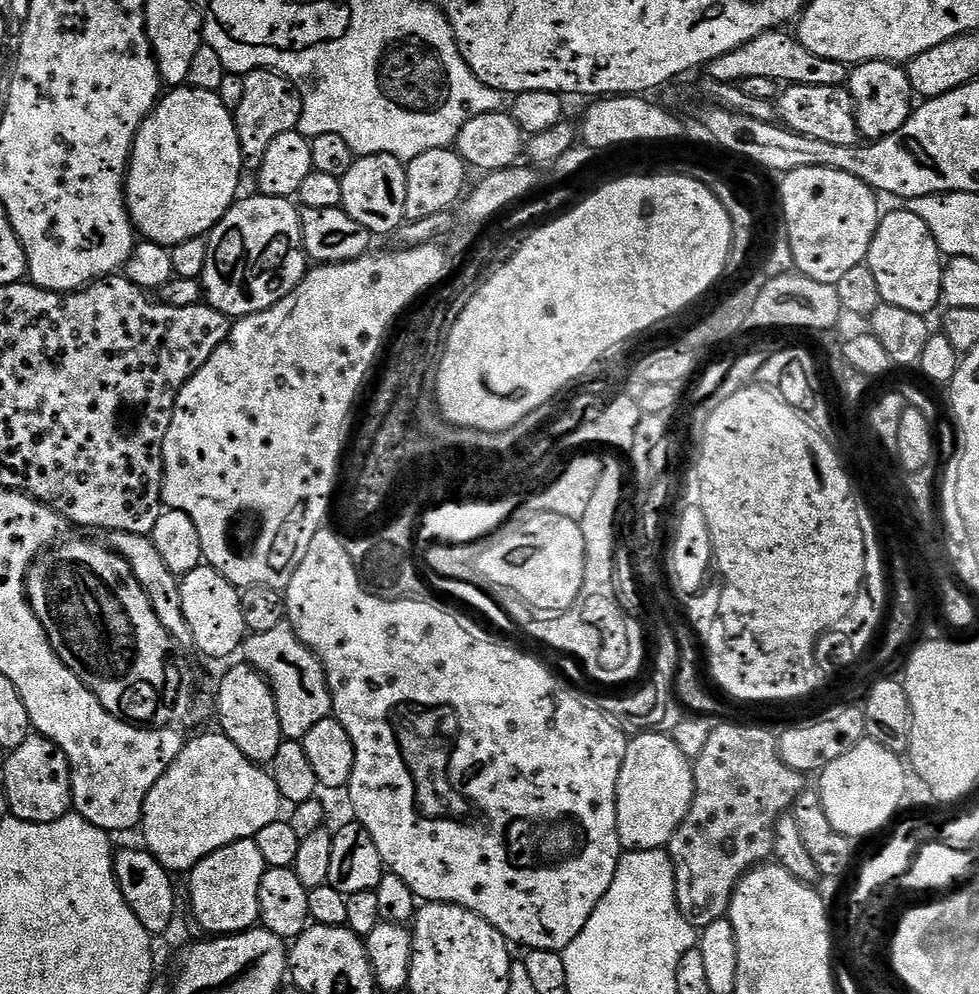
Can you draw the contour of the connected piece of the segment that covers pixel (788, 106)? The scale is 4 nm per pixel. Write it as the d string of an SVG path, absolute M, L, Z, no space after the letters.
M787 85L778 96L778 120L791 132L834 142L834 146L854 146L861 139L856 121L856 103L847 87Z

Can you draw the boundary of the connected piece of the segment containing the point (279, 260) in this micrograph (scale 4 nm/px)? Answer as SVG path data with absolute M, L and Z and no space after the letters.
M255 194L237 199L232 209L224 215L207 237L206 266L199 281L202 296L208 307L229 318L239 318L270 310L286 294L293 292L308 273L310 261L304 252L300 229L300 208L289 197Z

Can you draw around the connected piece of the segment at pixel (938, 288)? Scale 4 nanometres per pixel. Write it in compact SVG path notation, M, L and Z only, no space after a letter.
M907 210L885 211L874 234L874 242L870 242L866 263L878 281L878 294L883 303L914 310L914 314L922 317L941 307L945 261L938 242L934 242L934 234L930 234L926 222L922 222L918 214Z

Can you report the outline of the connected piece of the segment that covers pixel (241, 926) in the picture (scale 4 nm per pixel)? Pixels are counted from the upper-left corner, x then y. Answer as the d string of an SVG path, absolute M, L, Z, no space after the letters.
M255 839L239 840L210 854L192 869L188 892L192 895L192 912L208 934L235 934L257 927L260 919L258 890L266 865Z

